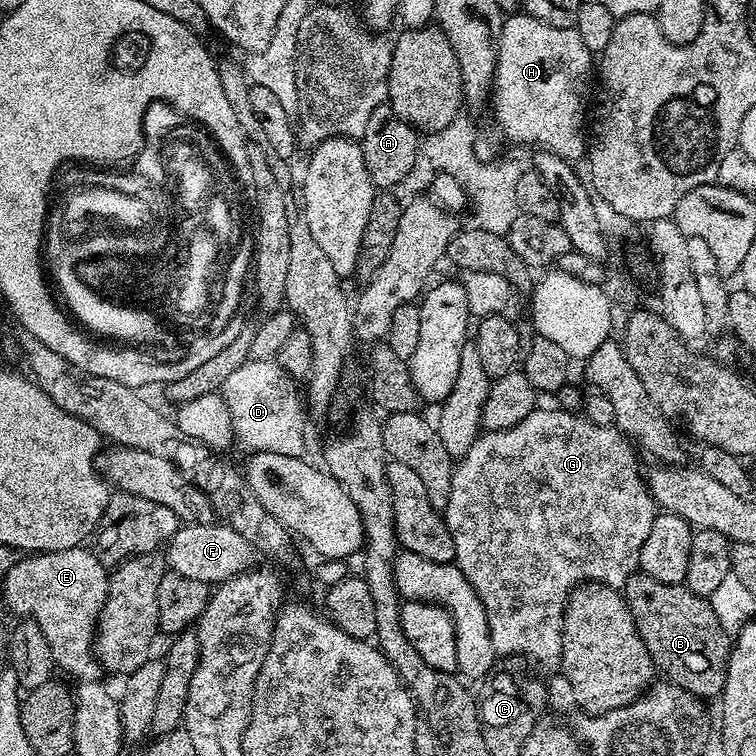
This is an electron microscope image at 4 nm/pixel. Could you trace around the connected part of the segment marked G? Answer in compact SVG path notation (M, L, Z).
M537 407L535 412L506 430L485 431L477 436L468 453L459 457L458 463L453 467L450 498L442 510L443 518L454 538L455 561L468 573L484 603L494 650L501 657L525 656L526 659L533 660L544 668L556 668L560 663L564 606L572 594L572 589L583 582L595 582L606 584L609 588L623 589L626 581L639 569L640 551L646 542L646 534L650 534L650 526L654 526L658 515L658 505L648 491L642 472L640 476L640 464L636 461L635 450L632 449L633 441L619 427L611 428L608 424L595 424L584 416L575 416L577 414L575 411L555 407Z

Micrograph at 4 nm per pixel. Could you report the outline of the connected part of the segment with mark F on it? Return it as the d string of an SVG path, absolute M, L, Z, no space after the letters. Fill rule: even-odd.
M225 522L185 523L166 545L167 567L175 575L207 580L214 586L219 585L230 576L237 576L239 572L249 571L250 565L253 563L253 561L251 562L252 555L254 555L253 549L246 538Z

